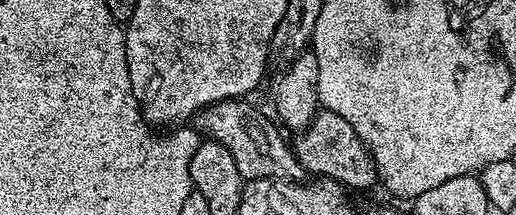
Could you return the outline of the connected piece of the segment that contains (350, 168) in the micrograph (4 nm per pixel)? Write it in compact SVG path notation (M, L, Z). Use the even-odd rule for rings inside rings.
M317 111L311 126L295 137L294 151L305 173L312 175L313 172L313 177L337 181L348 190L368 188L372 183L377 183L376 164L372 160L372 153L368 151L362 138L358 138L354 126L350 126L346 118L333 112Z

